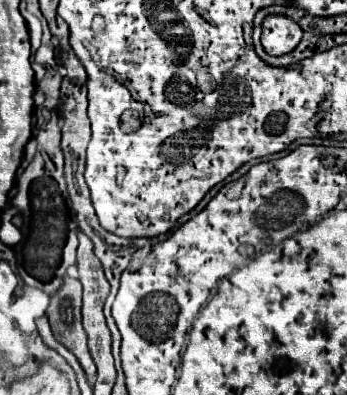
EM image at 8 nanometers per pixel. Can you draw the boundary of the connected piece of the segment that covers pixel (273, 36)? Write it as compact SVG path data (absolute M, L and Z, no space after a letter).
M267 16L263 22L261 44L271 56L283 56L293 52L301 38L301 28L287 16Z

